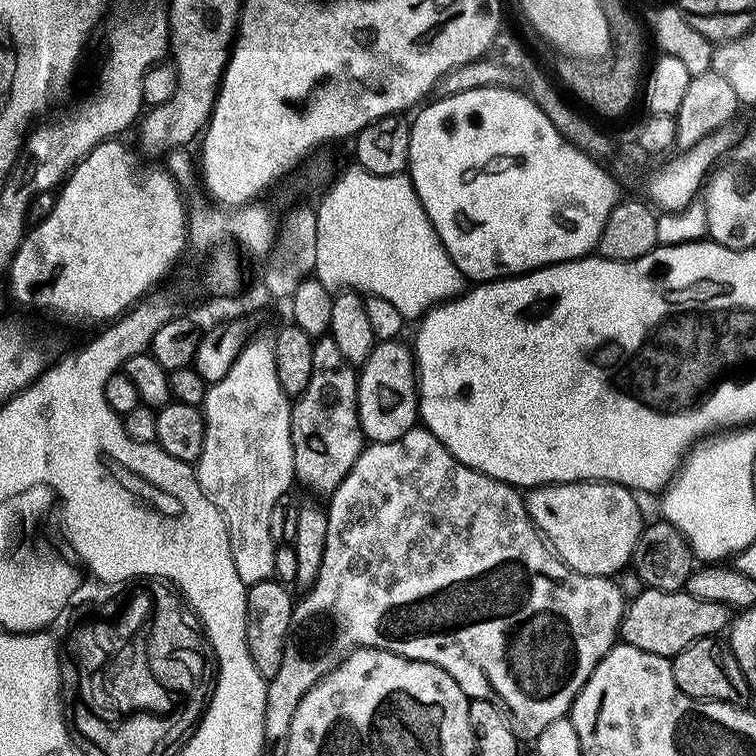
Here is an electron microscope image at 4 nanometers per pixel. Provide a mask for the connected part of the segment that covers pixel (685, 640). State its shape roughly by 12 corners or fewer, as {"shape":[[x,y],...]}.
{"shape":[[644,588],[619,639],[671,658],[729,624],[725,604]]}

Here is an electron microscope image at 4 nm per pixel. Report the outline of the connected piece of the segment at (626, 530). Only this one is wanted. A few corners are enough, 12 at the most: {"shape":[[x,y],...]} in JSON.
{"shape":[[606,480],[541,484],[532,521],[575,572],[629,567],[646,519]]}

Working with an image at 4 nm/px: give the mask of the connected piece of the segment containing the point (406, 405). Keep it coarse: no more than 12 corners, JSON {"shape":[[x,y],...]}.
{"shape":[[381,340],[359,369],[365,437],[394,442],[417,427],[411,347]]}

